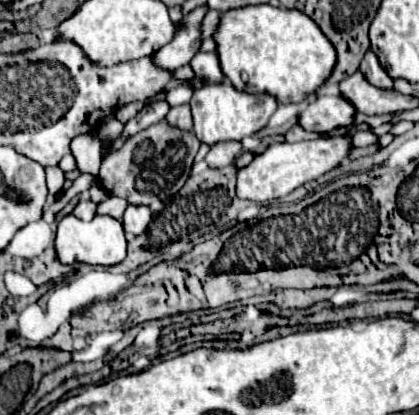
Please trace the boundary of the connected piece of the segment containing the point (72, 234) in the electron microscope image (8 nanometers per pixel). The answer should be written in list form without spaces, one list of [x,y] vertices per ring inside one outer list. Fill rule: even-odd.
[[[66,215],[58,223],[56,233],[56,255],[60,263],[72,265],[72,263],[88,263],[88,265],[118,265],[126,259],[126,239],[122,225],[108,217],[108,215],[96,215],[92,221],[80,221],[74,215]]]

